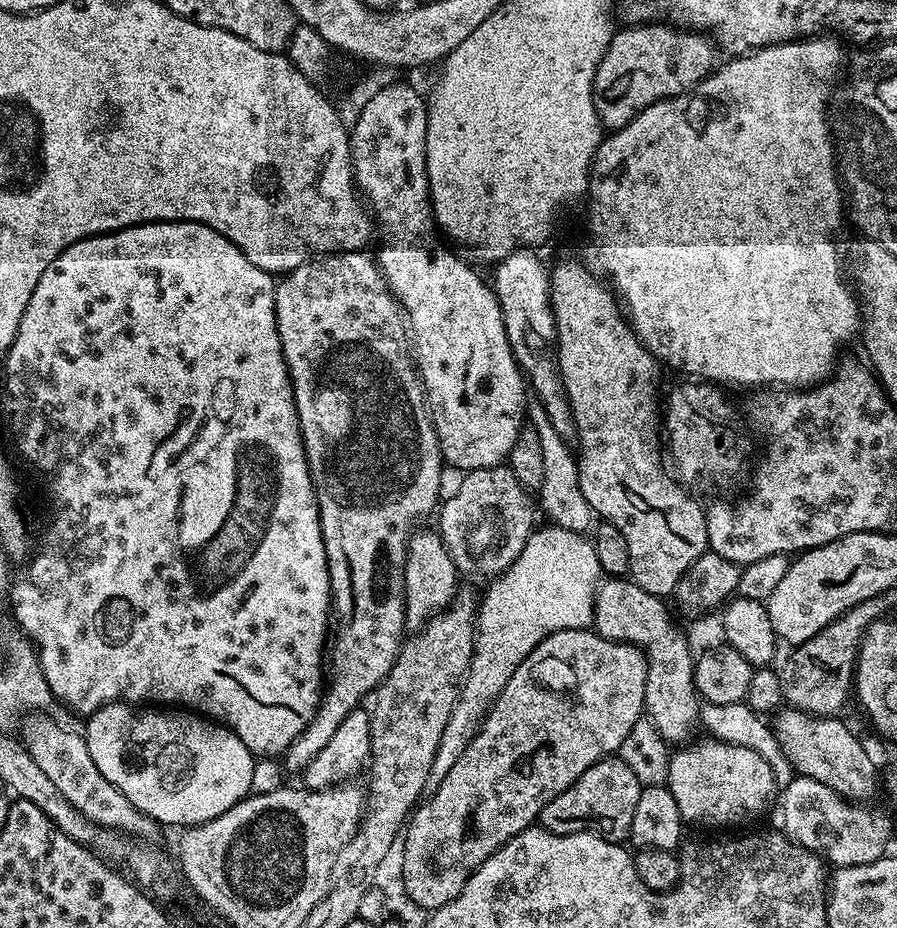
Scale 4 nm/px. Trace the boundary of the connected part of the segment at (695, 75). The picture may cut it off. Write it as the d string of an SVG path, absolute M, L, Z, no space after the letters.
M636 22L628 27L632 28L621 27L613 35L612 42L596 71L596 109L601 125L608 130L626 126L654 102L669 100L671 96L680 96L683 92L688 92L701 84L717 63L717 49L713 41L699 30L673 26L668 22Z

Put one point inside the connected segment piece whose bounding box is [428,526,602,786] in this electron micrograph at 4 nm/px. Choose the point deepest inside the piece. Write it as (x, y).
(552, 585)

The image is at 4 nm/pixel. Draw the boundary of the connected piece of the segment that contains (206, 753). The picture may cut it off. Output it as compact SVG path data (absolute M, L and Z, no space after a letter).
M117 702L102 705L97 712L93 712L91 716L87 717L86 724L88 724L88 729L83 729L82 735L88 742L90 758L94 758L94 766L98 766L98 770L102 770L102 778L106 778L106 782L113 784L122 794L126 794L126 798L130 798L132 805L142 814L155 820L157 825L177 824L177 829L183 830L191 828L193 824L210 822L210 818L218 818L222 814L226 814L226 810L230 810L230 806L234 806L250 793L251 778L254 775L256 764L252 751L245 746L242 738L238 738L238 734L234 734L223 724L211 718L205 718L191 710L169 710L164 706L133 706L128 702Z

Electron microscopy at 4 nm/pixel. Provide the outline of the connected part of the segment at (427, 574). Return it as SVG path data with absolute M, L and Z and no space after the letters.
M417 530L412 533L408 540L408 557L404 563L404 623L409 629L419 630L436 615L437 612L443 612L458 595L456 588L456 579L458 573L446 546L442 542L439 531L423 532Z

